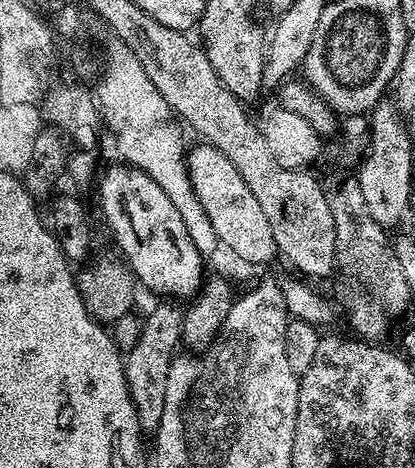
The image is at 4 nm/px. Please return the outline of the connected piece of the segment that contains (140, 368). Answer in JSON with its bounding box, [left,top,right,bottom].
[122,299,183,435]

